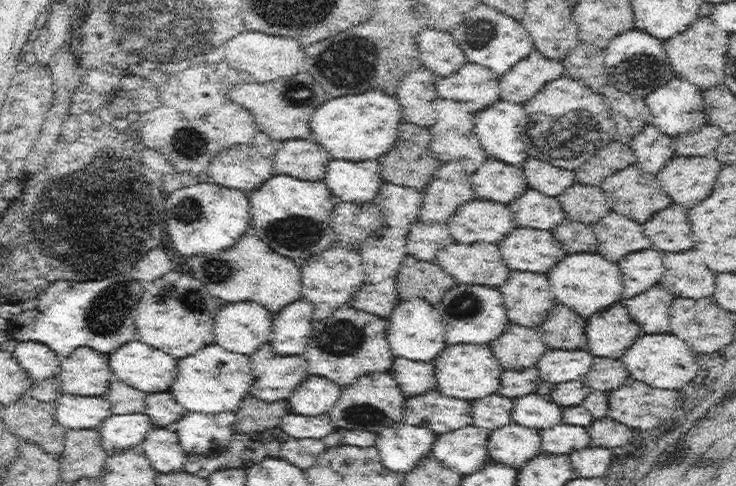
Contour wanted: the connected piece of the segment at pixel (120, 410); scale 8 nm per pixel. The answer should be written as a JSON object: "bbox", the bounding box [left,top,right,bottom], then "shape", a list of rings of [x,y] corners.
{"bbox":[106,379,149,415],"shape":[[[113,379],[106,398],[111,402],[112,412],[115,415],[144,413],[149,392],[138,390],[125,384],[123,381]]]}

